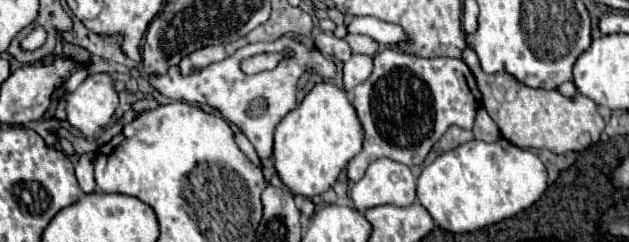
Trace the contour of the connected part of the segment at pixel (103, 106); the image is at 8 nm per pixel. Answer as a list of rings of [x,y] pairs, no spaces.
[[[92,74],[68,96],[66,120],[86,138],[92,138],[110,122],[116,108],[118,94],[112,78],[108,74]]]

